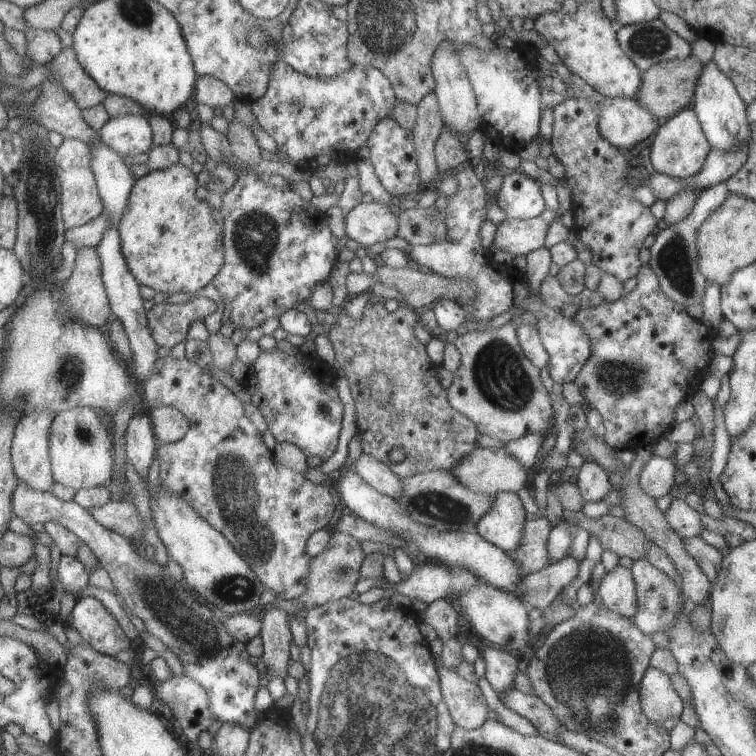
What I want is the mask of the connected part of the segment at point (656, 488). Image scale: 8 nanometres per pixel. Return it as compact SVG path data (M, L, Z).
M651 455L639 472L639 484L646 495L658 499L667 495L674 484L675 466L668 458Z

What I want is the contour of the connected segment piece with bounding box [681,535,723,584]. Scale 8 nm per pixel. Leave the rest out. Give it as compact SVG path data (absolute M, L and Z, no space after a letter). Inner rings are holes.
M697 535L681 540L684 542L687 554L695 560L701 572L713 584L718 577L718 569L721 568L722 554L715 547L706 545Z

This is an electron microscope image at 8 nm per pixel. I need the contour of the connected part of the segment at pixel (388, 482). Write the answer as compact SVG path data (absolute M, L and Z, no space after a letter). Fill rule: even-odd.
M363 452L354 466L364 480L380 493L398 500L403 488L402 478L398 477L388 464L381 462L381 459L375 458L372 454Z

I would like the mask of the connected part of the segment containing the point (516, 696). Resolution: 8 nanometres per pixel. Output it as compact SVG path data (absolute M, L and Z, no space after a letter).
M515 688L507 690L506 695L499 693L497 696L505 707L530 722L537 734L558 740L558 734L565 731L552 710L537 696L519 692Z

